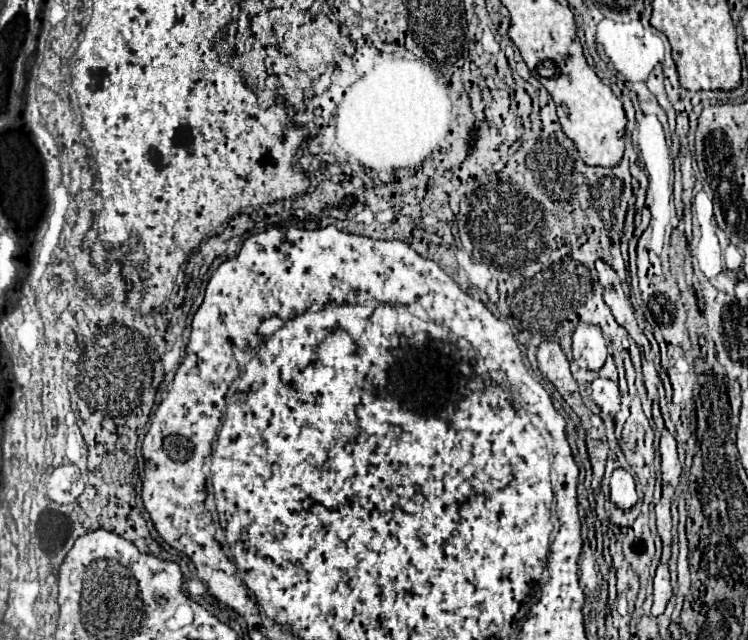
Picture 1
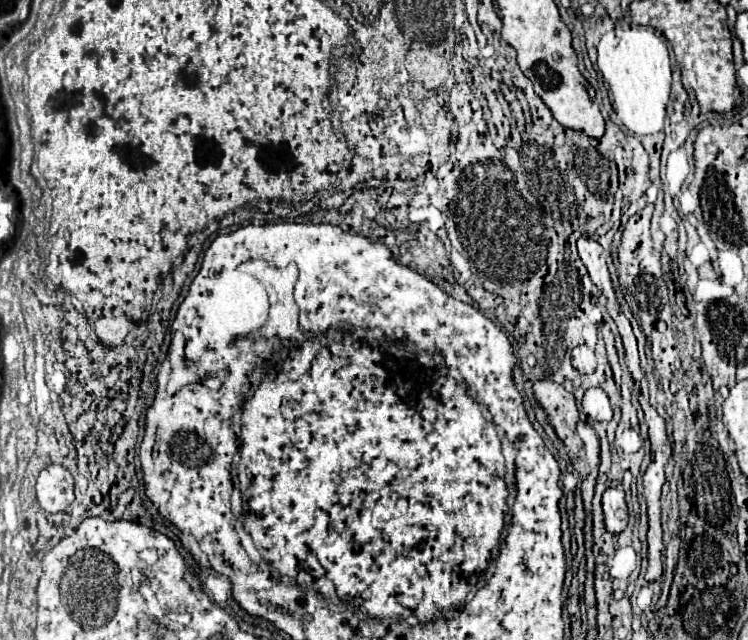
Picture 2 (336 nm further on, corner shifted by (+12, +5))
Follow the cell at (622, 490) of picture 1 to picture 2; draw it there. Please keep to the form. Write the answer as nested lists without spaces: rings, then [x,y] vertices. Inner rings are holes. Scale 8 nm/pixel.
[[[610,487],[602,495],[602,509],[604,509],[604,525],[610,533],[624,531],[628,523],[628,507],[624,499],[622,487]]]

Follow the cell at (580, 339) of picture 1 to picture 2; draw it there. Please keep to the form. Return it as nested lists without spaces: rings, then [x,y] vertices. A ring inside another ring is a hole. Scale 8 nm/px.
[[[578,345],[572,349],[572,365],[580,371],[580,373],[594,373],[596,369],[596,355],[590,347],[586,345]]]

